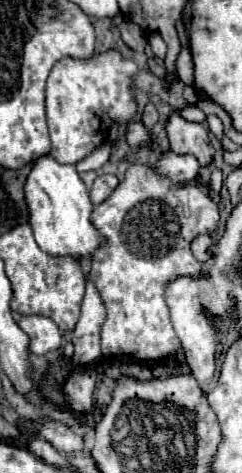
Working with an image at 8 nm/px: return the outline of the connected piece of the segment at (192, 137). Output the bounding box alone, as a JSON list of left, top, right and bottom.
[167,114,215,166]

